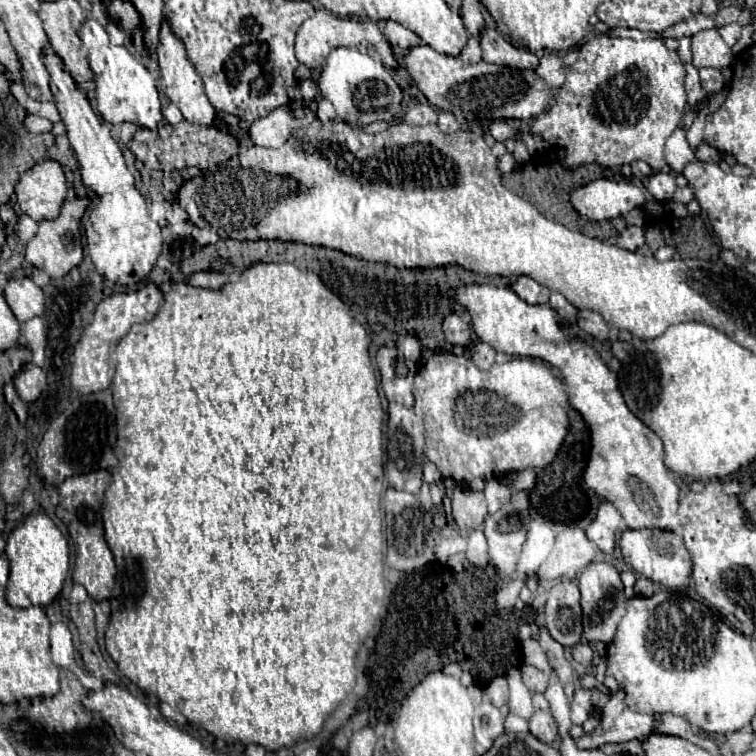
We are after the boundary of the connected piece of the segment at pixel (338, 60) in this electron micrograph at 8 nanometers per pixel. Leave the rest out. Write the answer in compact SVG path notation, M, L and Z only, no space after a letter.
M337 47L331 51L319 77L319 89L321 95L335 105L337 117L349 125L395 121L401 111L401 89L395 83L393 73L387 71L379 61L357 49Z

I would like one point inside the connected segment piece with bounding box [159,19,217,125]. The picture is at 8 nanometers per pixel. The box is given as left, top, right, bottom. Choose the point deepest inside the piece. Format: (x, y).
(179, 81)

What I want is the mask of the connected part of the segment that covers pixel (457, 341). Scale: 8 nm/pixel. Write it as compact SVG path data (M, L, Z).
M455 313L445 317L445 321L443 321L443 333L445 333L447 341L453 343L453 345L467 347L471 343L471 327L469 327L469 323L465 323Z

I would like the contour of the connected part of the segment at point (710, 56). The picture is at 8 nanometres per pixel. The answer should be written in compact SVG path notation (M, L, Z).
M705 29L691 37L691 51L693 51L693 65L697 69L701 67L713 67L713 69L725 69L733 60L731 47L723 41L719 31Z

